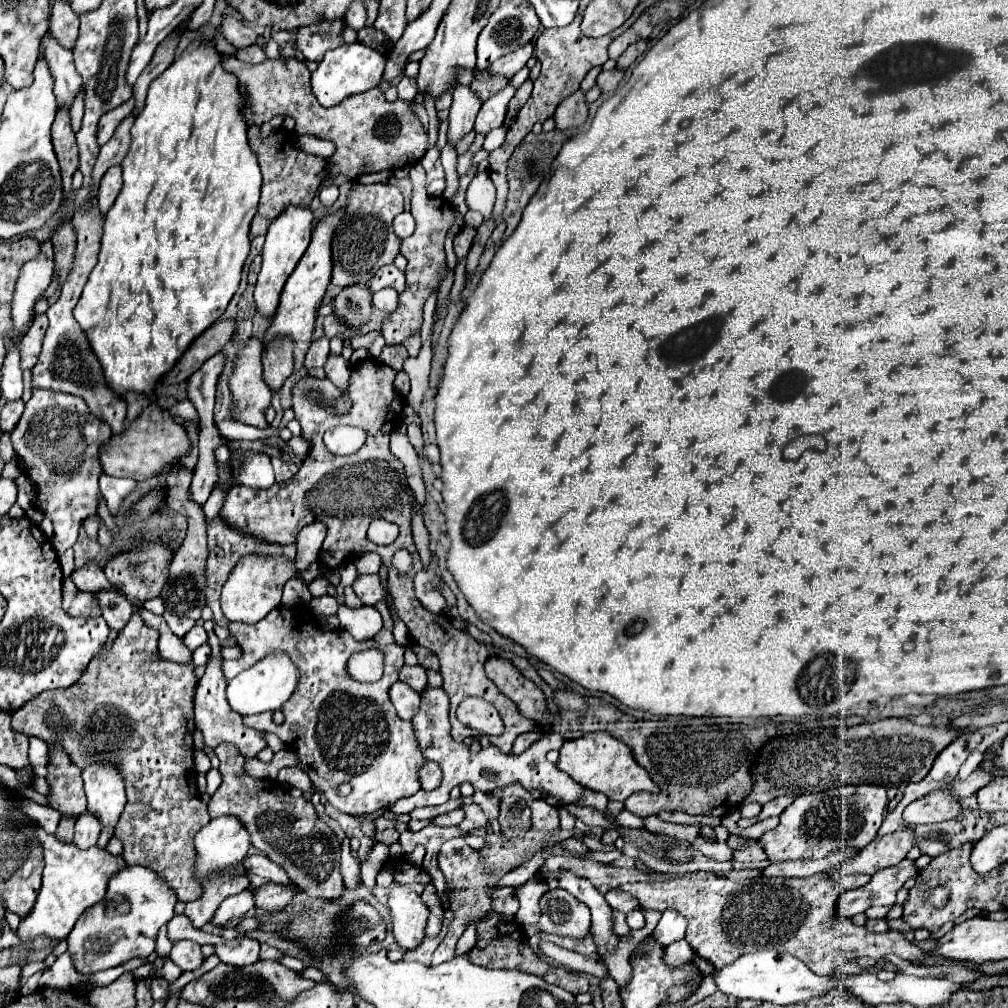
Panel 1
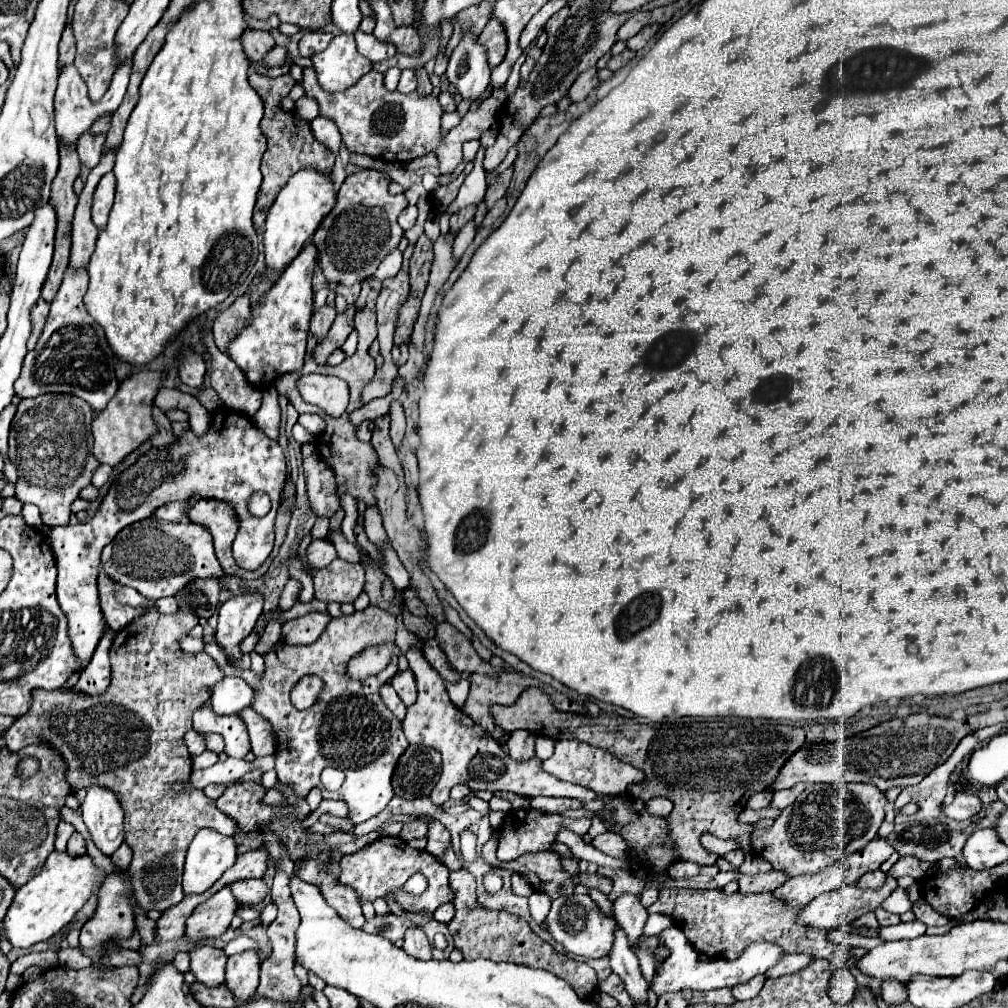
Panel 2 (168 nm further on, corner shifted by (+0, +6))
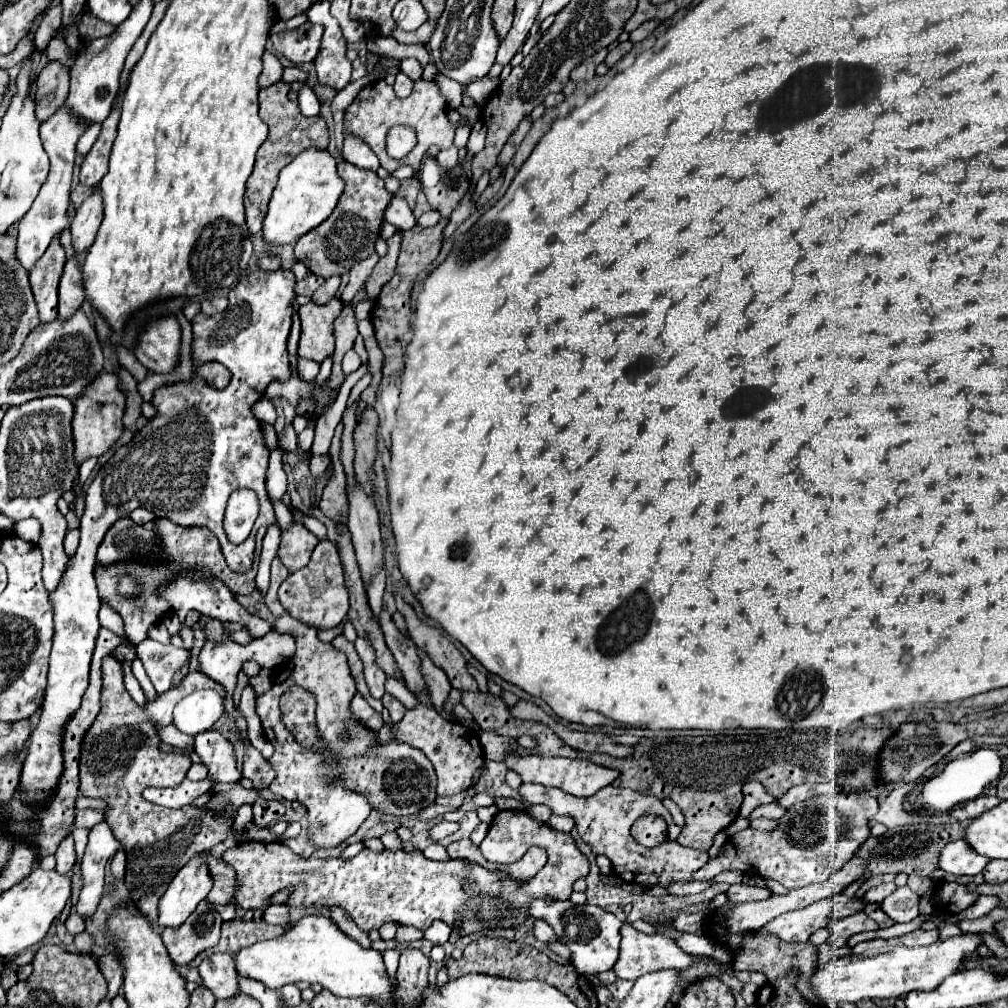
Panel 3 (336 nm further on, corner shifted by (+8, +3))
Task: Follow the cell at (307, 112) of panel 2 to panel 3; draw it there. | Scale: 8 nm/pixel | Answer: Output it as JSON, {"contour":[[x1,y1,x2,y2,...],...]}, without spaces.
{"contour":[[305,83,299,91,299,107,301,107,301,113,305,117,317,117,319,115,319,109,321,109,321,103,317,101,313,89]]}

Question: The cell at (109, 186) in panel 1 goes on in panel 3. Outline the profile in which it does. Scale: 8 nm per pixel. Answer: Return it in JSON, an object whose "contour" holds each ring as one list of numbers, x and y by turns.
{"contour":[[93,187,93,193,81,203,77,209,77,215,71,223,71,235,73,235,73,249,77,253,89,249,97,237,99,225,103,221,103,195,101,187]]}

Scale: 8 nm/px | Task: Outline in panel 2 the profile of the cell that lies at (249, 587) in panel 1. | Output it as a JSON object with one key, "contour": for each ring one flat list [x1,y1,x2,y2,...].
{"contour":[[239,594,221,604,217,624,217,644,223,648,229,662,235,664,241,660,243,652,239,650,239,644,253,632,261,610,263,610,261,594]]}

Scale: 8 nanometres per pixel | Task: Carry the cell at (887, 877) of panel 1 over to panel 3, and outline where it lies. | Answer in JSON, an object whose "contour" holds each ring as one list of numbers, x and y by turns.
{"contour":[[839,893,837,897,827,897,825,901,817,901,813,905,807,905,805,909,785,913,785,915,769,921,763,927,763,931,773,933,787,943,809,941,809,937,817,929,829,927,831,915,835,911,839,911,839,917,849,917,849,915,855,915,857,911,861,911,865,905,867,903,863,899,857,899,857,897,849,899]]}

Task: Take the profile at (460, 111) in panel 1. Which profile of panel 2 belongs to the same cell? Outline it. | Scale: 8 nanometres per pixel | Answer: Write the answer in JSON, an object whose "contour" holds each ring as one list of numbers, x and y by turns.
{"contour":[[463,30,459,44,453,48,445,76,449,78,449,82,455,84,463,100,477,102,479,96,485,92,491,80,487,52,479,38,473,36,469,30]]}

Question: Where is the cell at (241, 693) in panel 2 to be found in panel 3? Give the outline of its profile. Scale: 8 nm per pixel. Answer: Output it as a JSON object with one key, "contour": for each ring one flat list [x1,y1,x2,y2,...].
{"contour":[[201,689,177,703,173,711,173,725,187,735,197,735,211,729,221,715,223,695,215,689]]}

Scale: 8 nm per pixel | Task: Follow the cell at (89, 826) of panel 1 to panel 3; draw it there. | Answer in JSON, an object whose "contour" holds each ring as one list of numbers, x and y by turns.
{"contour":[[65,837,65,841,61,841,61,845,55,851,55,859,57,859,57,871,59,873,69,873,73,863,75,863,75,849,73,849,73,837]]}

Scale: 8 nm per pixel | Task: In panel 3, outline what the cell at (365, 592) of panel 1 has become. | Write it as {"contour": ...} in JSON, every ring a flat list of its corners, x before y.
{"contour":[[319,541,307,567,291,573,279,587,281,605,299,621,317,629,337,627,349,609,349,595,343,579,343,565,337,547,331,541]]}

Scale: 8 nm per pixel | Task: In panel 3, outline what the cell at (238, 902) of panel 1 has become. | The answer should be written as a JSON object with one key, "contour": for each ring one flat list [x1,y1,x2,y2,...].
{"contour":[[207,899,197,905,191,917,181,923,177,929,163,929,161,939,171,955,171,959,179,965,193,961,201,951,217,945,221,935,223,919,215,905]]}

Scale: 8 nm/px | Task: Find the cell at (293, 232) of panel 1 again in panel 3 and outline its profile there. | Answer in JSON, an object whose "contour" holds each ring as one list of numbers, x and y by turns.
{"contour":[[307,149,299,153,287,167,279,173,279,183,269,201,267,215,263,219,263,239,267,245,283,247,297,241,307,231,321,225,337,205,343,193,343,179,337,175,335,159,327,151]]}

